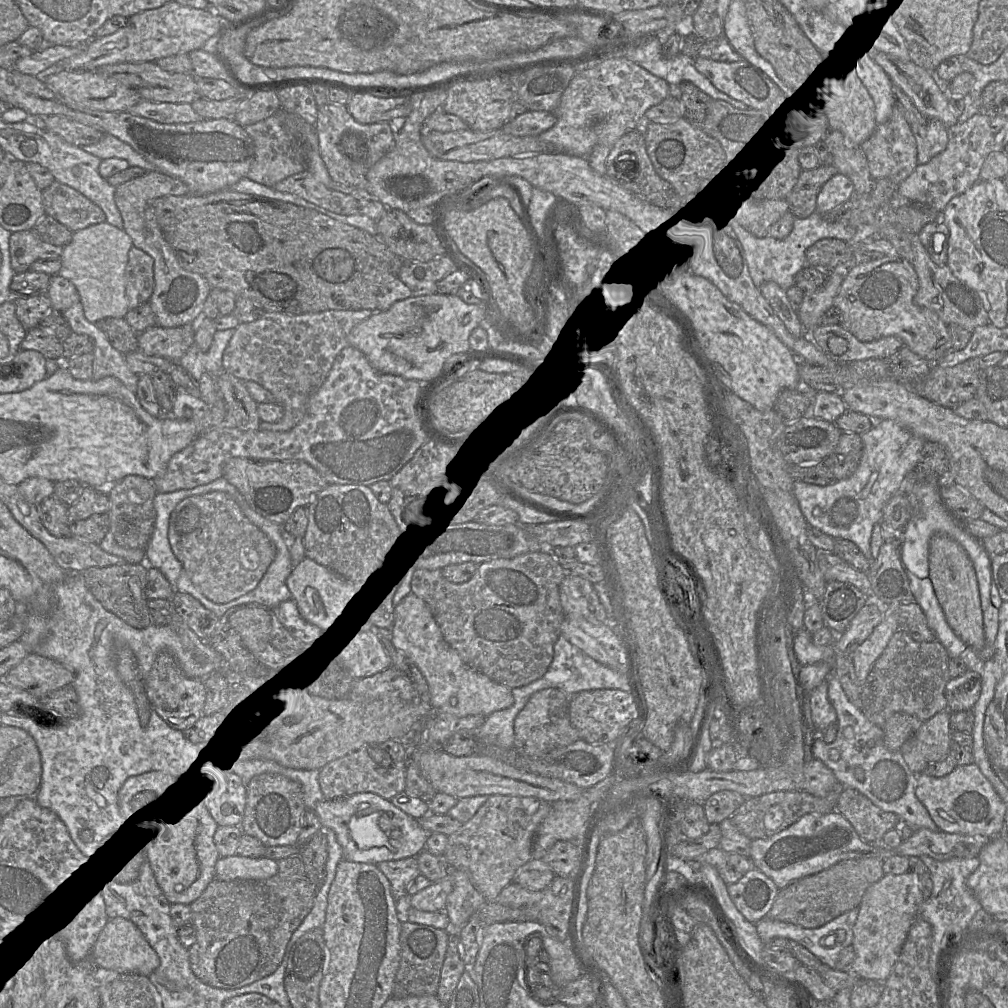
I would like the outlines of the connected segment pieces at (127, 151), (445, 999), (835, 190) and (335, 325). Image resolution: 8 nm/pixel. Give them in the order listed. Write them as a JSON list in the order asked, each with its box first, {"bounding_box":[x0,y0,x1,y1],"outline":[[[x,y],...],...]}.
[{"bounding_box":[81,134,154,171],"outline":[[[103,134],[95,144],[84,145],[81,148],[100,159],[120,158],[126,160],[129,166],[137,166],[145,171],[154,169],[131,146],[110,134]]]},{"bounding_box":[437,935,467,1006],"outline":[[[450,935],[437,991],[438,999],[448,1006],[458,982],[467,968],[459,955],[459,936]]]},{"bounding_box":[816,173,855,214],"outline":[[[841,173],[832,176],[821,188],[817,200],[816,211],[824,214],[843,204],[855,194],[852,181]]]},{"bounding_box":[223,310,373,432],"outline":[[[327,310],[302,315],[262,312],[254,321],[239,323],[234,328],[223,352],[224,372],[260,384],[271,392],[273,402],[283,408],[283,415],[276,422],[260,420],[260,430],[284,432],[301,421],[310,396],[327,378],[337,355],[349,346],[349,333],[373,313],[372,310]]]}]

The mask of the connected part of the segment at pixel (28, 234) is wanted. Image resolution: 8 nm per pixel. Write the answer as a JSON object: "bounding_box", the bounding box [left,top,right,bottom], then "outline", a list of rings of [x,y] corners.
{"bounding_box":[9,229,63,273],"outline":[[[32,229],[13,232],[9,239],[9,254],[11,268],[17,273],[22,273],[30,269],[31,264],[39,259],[60,259],[63,247],[55,246],[44,242]]]}

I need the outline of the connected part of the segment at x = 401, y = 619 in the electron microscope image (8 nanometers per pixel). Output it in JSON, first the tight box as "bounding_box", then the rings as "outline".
{"bounding_box":[391,595,514,718],"outline":[[[415,595],[397,610],[391,643],[403,652],[409,663],[422,672],[429,687],[434,713],[450,713],[459,718],[469,715],[489,716],[514,703],[512,689],[478,672],[463,662],[459,654],[444,640],[439,626],[426,604]]]}

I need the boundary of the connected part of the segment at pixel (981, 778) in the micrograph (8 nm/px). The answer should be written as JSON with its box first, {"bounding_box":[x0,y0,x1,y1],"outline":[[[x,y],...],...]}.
{"bounding_box":[915,763,1005,837],"outline":[[[974,763],[956,768],[944,777],[916,774],[915,794],[942,832],[998,837],[1004,825],[1005,805],[990,781]]]}

